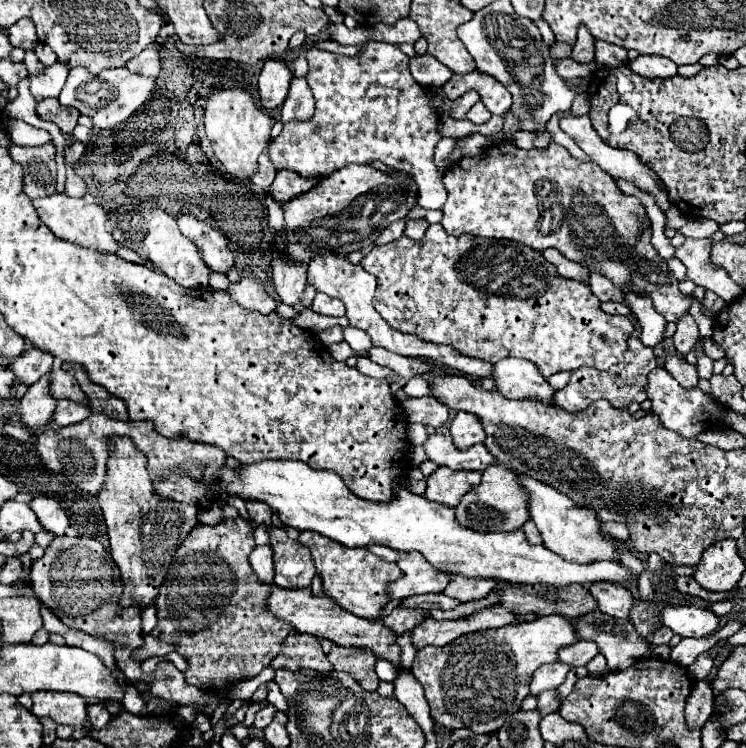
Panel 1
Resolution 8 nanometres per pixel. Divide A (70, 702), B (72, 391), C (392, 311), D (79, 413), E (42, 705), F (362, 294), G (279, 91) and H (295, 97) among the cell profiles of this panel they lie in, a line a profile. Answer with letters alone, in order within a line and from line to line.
A E
B
C
D
F
G
H

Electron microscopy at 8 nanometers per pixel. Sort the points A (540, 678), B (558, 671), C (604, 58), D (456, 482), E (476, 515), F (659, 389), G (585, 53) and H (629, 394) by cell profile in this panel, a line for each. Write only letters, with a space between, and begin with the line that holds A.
A B
C
D
E
F
G
H

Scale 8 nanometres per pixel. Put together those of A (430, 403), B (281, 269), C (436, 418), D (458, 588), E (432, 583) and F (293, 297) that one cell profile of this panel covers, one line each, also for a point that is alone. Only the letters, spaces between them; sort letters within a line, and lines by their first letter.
A C
B F
D
E

